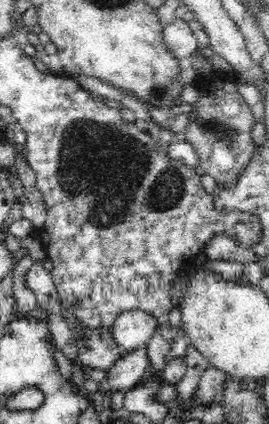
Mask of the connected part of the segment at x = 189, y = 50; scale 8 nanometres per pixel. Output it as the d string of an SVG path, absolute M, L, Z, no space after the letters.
M177 17L163 28L163 42L175 60L191 56L198 48L197 39L187 23Z

